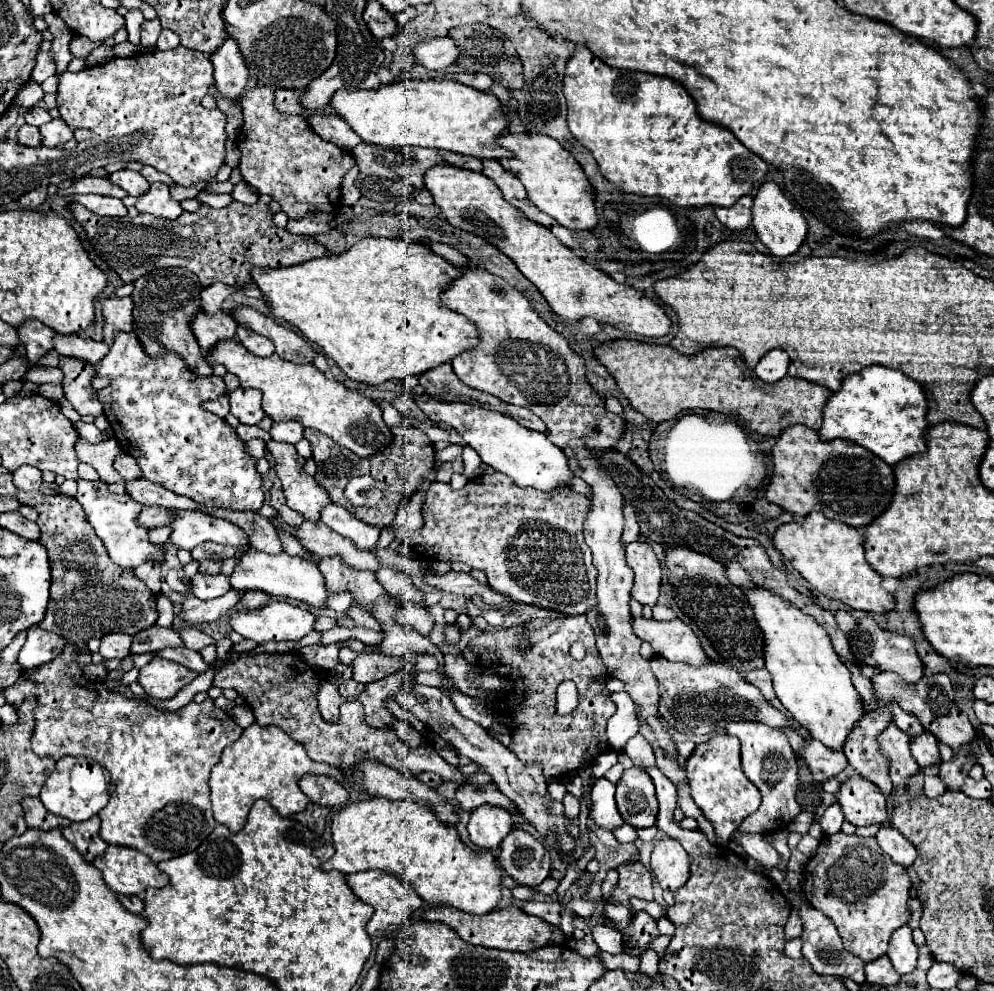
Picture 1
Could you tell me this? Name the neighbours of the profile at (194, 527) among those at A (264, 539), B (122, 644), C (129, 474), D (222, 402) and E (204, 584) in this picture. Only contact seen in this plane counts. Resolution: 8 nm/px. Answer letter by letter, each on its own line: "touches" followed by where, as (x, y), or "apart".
A: touches (234, 524)
B: apart
C: apart
D: apart
E: apart

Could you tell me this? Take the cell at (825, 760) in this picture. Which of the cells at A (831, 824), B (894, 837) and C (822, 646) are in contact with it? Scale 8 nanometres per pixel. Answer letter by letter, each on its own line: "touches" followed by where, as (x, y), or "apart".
A: apart
B: apart
C: touches (826, 745)

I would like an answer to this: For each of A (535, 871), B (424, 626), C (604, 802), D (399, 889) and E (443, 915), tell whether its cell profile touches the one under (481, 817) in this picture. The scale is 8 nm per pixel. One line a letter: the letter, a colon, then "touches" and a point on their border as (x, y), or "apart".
A: touches (504, 837)
B: apart
C: apart
D: apart
E: apart

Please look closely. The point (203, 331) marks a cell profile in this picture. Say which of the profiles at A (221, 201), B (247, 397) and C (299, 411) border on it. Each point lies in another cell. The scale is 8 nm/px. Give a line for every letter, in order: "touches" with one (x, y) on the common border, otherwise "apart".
A: apart
B: apart
C: touches (219, 340)

